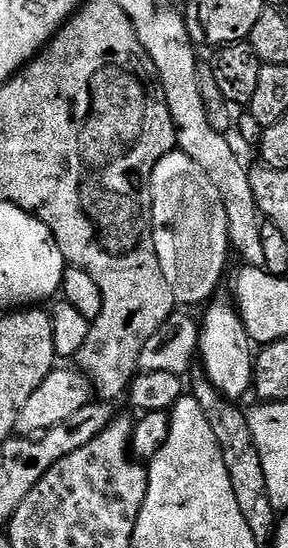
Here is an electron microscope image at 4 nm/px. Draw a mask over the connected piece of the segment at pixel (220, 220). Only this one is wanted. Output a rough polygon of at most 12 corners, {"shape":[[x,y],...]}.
{"shape":[[180,151],[154,163],[150,227],[168,290],[215,295],[232,254],[208,174]]}

